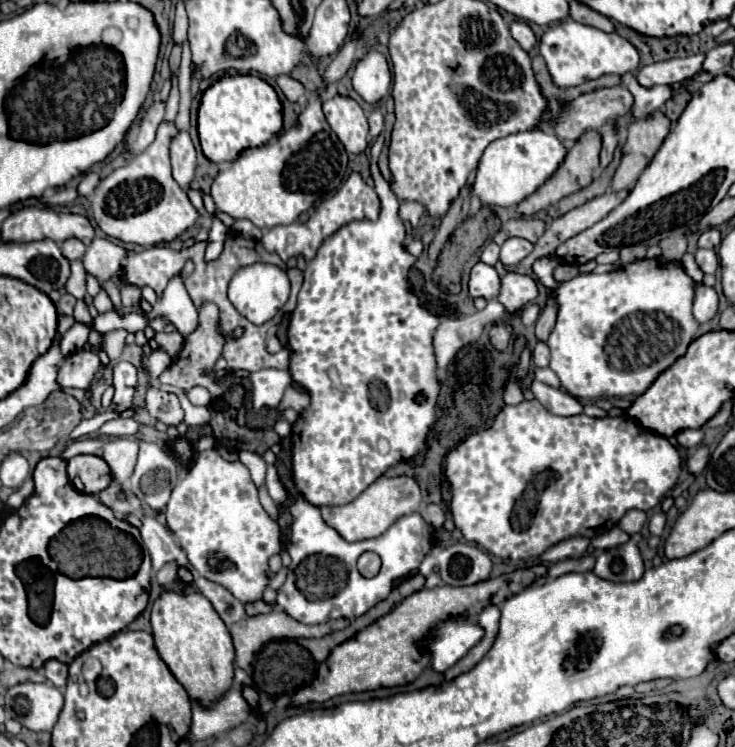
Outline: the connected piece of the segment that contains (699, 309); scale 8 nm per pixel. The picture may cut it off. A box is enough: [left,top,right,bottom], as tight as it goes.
[694,283,718,323]

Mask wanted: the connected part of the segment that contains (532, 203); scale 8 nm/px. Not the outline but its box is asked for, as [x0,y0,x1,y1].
[518,131,600,215]

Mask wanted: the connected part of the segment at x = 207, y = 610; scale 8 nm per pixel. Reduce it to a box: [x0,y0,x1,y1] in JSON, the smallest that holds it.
[150,591,232,705]

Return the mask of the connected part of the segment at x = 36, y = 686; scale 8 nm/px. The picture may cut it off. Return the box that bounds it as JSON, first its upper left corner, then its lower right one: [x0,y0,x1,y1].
[4,683,64,731]

